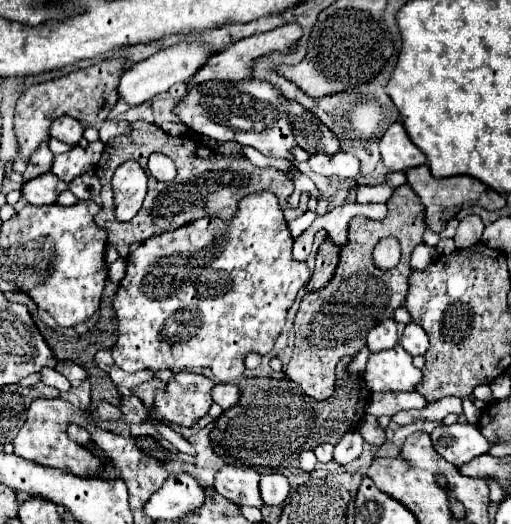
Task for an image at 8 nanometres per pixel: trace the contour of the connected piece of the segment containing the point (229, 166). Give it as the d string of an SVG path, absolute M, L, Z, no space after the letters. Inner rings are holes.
M143 120L131 122L131 130L133 130L131 136L115 136L105 142L101 160L95 168L95 174L99 176L101 186L103 186L103 190L101 190L103 204L101 204L99 214L95 216L95 224L99 228L107 230L107 244L111 244L115 248L123 248L123 244L125 246L141 244L151 236L181 228L183 224L189 224L201 216L221 216L223 220L229 220L237 210L237 200L241 200L247 194L261 192L261 190L269 190L279 198L285 220L295 220L297 216L301 216L307 210L307 200L309 200L307 192L301 194L297 208L291 208L287 204L287 198L293 192L293 182L275 168L257 168L243 156L219 156L203 144L193 146L195 140L191 140L191 138L185 138L185 136L173 138L173 136L165 134L159 126L143 122ZM149 152L159 152L159 154L169 156L177 168L177 176L171 182L159 182L151 176L151 172L147 172L147 176L149 176L147 200L143 202L143 208L137 212L137 216L131 222L121 224L113 218L113 214L109 212L111 208L107 204L109 174L113 174L127 160L137 160L147 170Z

